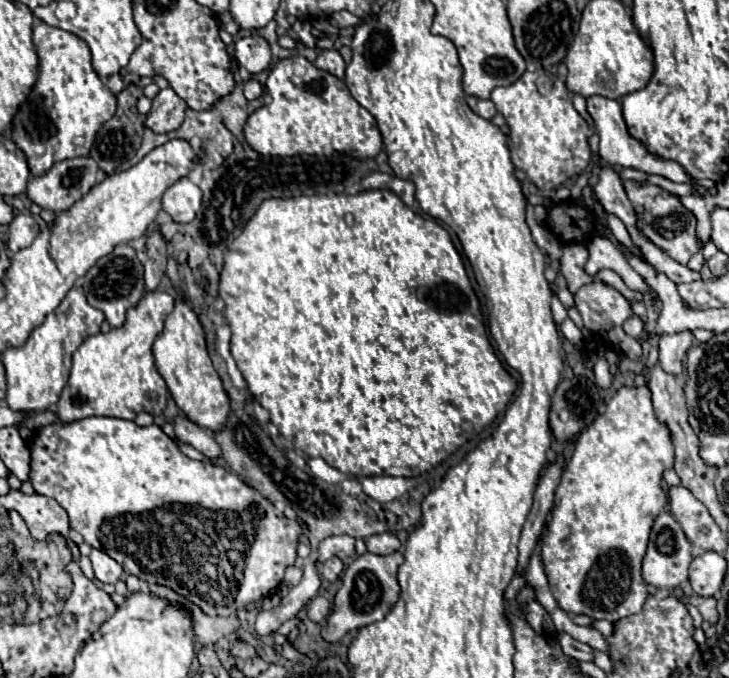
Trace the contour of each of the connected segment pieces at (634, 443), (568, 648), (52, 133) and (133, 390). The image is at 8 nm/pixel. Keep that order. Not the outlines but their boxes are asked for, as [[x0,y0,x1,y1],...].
[[543,386,675,622],[557,632,595,662],[11,22,117,176],[57,290,175,422]]

